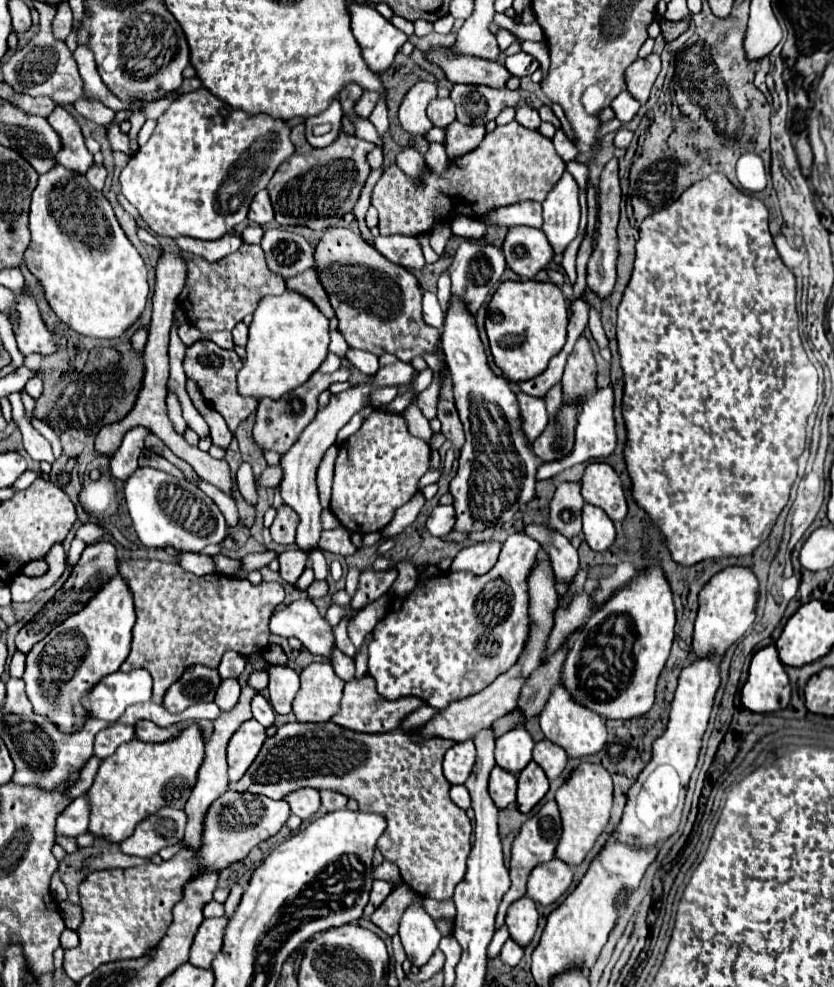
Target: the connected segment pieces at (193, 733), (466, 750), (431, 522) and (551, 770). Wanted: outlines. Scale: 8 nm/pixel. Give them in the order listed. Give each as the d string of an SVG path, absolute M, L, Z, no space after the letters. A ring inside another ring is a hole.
M196 723L182 729L176 737L164 743L130 741L126 745L120 745L114 755L106 757L106 761L100 763L96 779L88 789L92 803L90 833L120 843L134 833L134 827L142 819L156 813L158 809L166 805L184 809L184 803L194 789L194 781L198 779L204 745L204 731Z
M462 741L456 743L454 747L450 747L446 751L444 757L444 775L452 785L464 783L472 771L476 759L476 751L474 751L474 743L472 741Z
M448 505L448 507L434 507L432 513L428 515L428 521L426 521L426 529L436 535L436 537L444 537L452 531L454 527L454 521L456 521L456 513L454 513L454 507Z
M538 741L534 747L534 757L532 757L546 773L548 779L556 779L564 767L566 767L566 751L558 749L558 745L554 745L552 741Z

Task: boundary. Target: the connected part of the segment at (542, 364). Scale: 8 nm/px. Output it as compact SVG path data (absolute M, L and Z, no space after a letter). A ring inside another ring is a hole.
M504 281L492 301L488 303L488 317L486 317L486 333L490 341L490 351L494 363L502 369L504 377L510 381L528 381L548 367L548 361L560 353L566 343L566 325L568 325L568 303L562 295L562 289L550 281Z

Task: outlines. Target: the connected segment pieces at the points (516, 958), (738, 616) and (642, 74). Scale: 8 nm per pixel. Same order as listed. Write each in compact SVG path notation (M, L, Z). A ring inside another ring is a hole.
M508 939L508 941L504 943L502 951L500 951L502 961L504 961L506 965L510 965L510 967L518 965L518 963L520 963L520 959L522 959L522 955L524 955L524 947L522 947L522 945L518 945L514 939Z
M730 565L730 567L724 567L720 573L716 573L708 581L708 585L700 591L700 609L698 609L694 641L692 641L694 653L698 657L706 657L710 653L716 653L718 657L722 657L724 651L734 641L738 641L754 623L756 599L758 599L758 579L750 567Z
M652 53L646 59L636 59L628 69L626 69L626 85L628 91L640 101L646 103L650 89L660 73L660 55Z

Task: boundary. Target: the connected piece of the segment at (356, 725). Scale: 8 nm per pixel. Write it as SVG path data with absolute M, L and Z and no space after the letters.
M366 673L360 679L354 677L354 679L346 681L340 711L332 717L332 721L336 725L342 725L342 727L348 727L348 729L354 729L354 731L380 733L380 731L390 731L390 729L398 727L408 713L416 711L422 705L426 705L426 701L422 701L418 697L402 697L402 699L396 699L396 701L386 701L380 693L376 693L374 677L370 677L370 673Z

